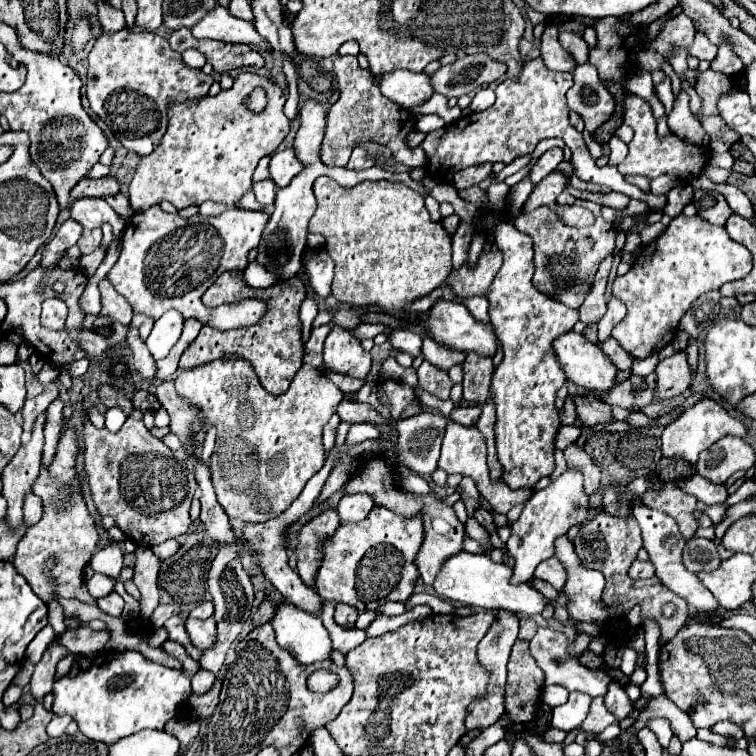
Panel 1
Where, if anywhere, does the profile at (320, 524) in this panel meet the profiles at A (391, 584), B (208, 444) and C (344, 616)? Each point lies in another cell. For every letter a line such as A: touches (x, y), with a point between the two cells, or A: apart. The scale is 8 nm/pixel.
A: touches (322, 552)
B: apart
C: apart

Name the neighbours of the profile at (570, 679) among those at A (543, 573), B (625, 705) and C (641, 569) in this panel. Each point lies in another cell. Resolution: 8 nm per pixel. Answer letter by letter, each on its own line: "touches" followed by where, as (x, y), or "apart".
A: apart
B: touches (606, 687)
C: apart

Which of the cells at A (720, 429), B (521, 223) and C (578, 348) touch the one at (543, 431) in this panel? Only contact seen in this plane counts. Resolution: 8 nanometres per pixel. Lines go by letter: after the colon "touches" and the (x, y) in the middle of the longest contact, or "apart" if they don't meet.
A: apart
B: touches (534, 271)
C: touches (557, 356)

